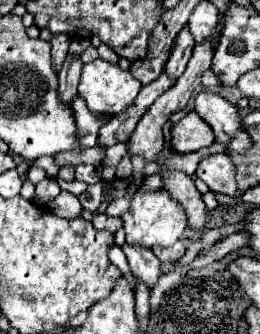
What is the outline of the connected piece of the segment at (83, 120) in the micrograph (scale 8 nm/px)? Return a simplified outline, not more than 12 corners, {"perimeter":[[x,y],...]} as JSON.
{"perimeter":[[75,97],[71,109],[75,127],[84,148],[97,145],[97,131],[109,121],[95,115]]}

